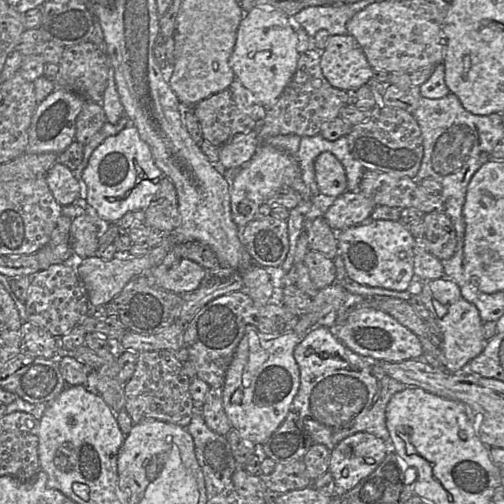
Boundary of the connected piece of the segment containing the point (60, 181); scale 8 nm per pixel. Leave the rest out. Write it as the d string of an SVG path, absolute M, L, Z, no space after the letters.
M58 161L49 169L46 182L55 200L61 205L72 205L79 198L81 185L73 171Z

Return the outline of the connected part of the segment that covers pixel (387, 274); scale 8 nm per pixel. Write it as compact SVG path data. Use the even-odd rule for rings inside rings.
M373 220L336 232L339 253L353 281L395 291L406 291L415 275L415 238L400 221Z

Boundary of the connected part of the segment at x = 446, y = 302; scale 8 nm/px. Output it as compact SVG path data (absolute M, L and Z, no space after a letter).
M448 278L423 282L420 297L443 335L441 347L443 368L452 374L465 371L469 362L483 351L487 343L483 335L483 321L477 307L466 301L461 295L459 286Z

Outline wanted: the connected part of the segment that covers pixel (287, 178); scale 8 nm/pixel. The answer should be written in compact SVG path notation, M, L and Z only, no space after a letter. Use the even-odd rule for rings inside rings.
M262 142L251 160L241 167L230 182L231 215L234 223L239 229L244 228L276 190L290 187L297 178L301 178L301 170L295 158Z

